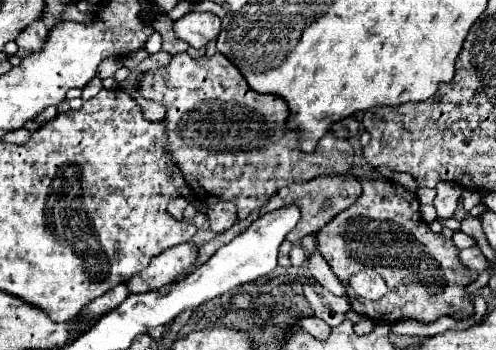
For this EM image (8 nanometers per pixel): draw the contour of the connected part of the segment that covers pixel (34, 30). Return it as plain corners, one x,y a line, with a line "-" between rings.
34,20
28,28
24,28
24,32
20,32
20,36
16,38
16,44
24,50
30,50
30,52
36,52
42,48
44,40
48,36
48,30
46,30
46,24
42,20

